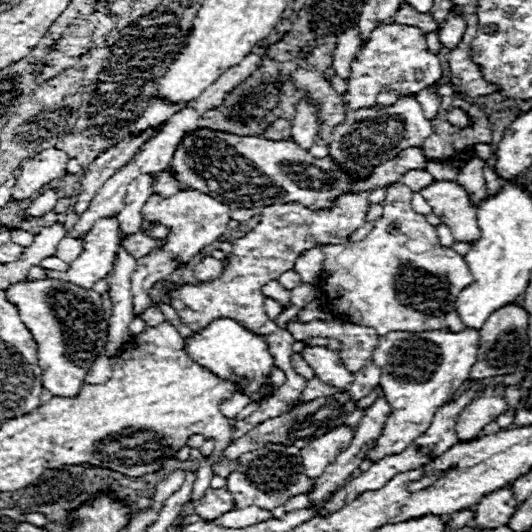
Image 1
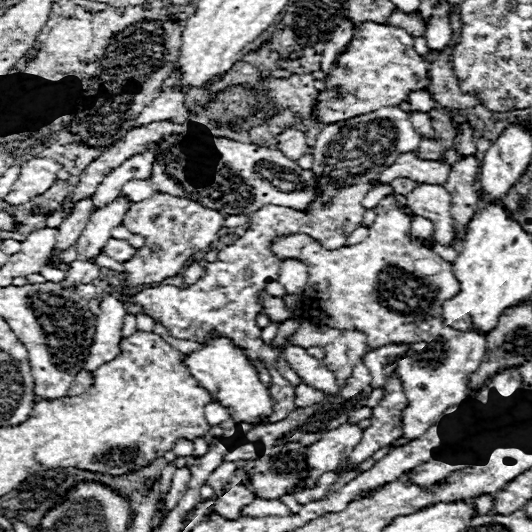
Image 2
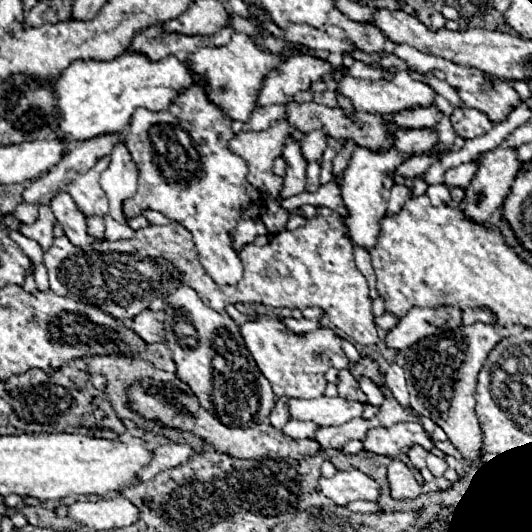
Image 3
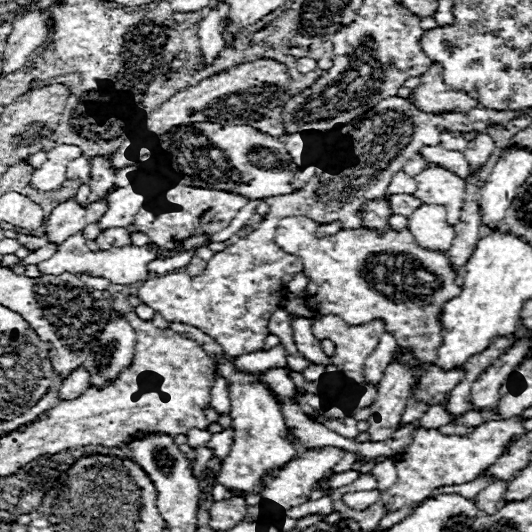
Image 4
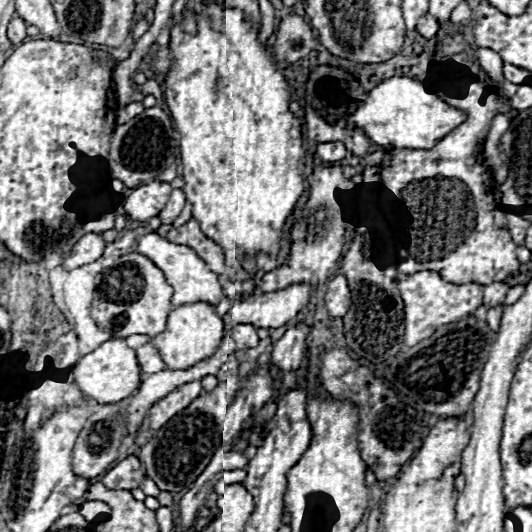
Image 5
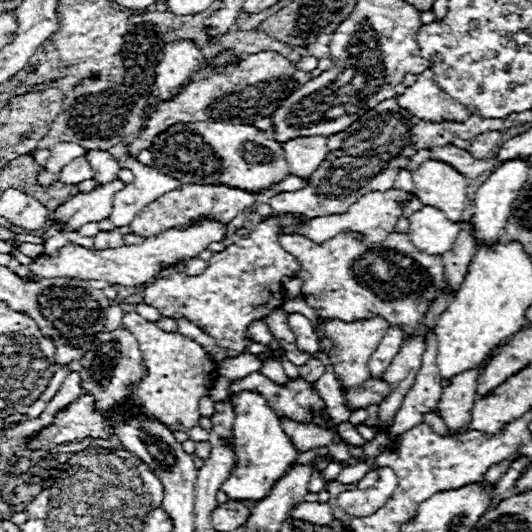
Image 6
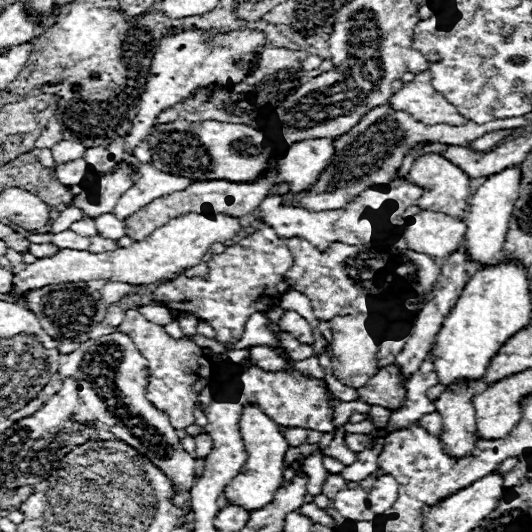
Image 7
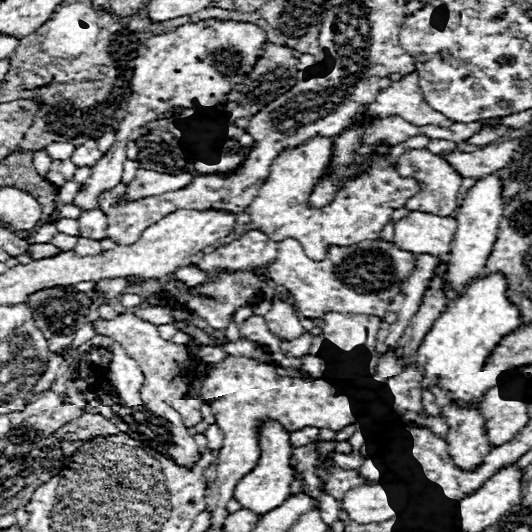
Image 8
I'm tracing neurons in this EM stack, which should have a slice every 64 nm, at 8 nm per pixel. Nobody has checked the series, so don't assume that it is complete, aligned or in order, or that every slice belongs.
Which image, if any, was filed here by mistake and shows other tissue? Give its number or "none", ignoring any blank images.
5

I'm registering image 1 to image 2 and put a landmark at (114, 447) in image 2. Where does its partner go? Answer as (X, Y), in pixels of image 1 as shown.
(126, 439)

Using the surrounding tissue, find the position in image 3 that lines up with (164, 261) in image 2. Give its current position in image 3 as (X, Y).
(320, 339)

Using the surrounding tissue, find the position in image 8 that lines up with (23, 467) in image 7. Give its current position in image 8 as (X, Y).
(33, 467)

